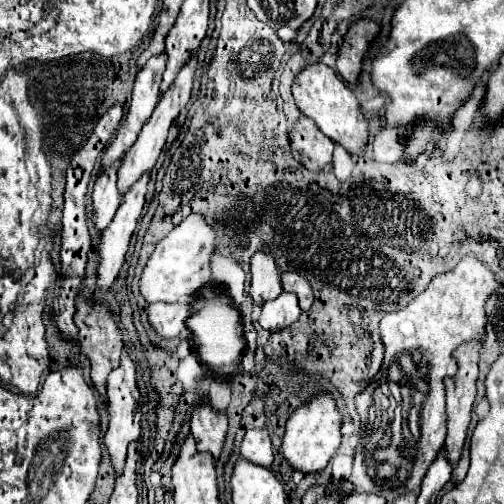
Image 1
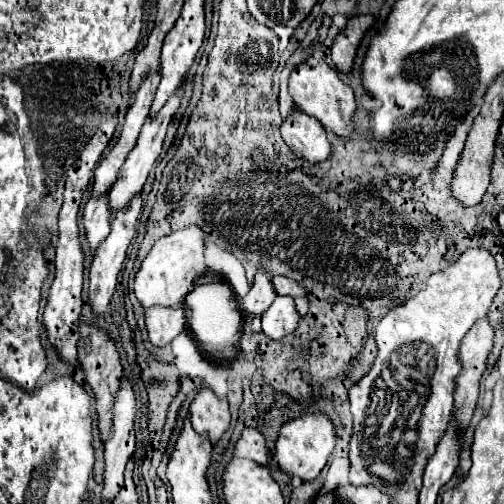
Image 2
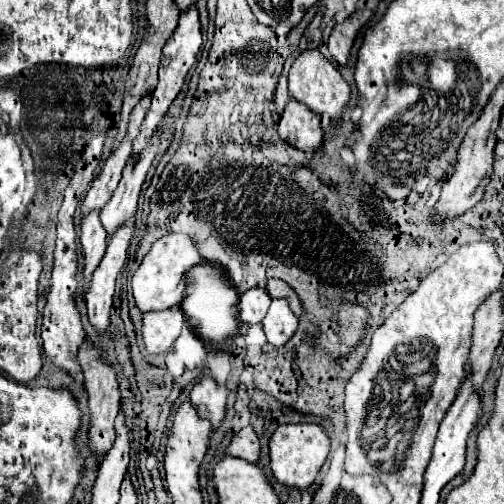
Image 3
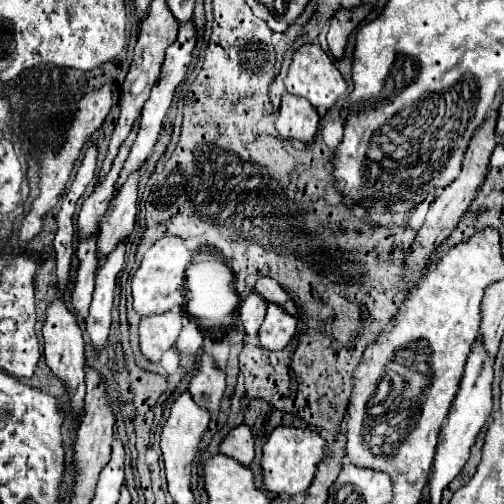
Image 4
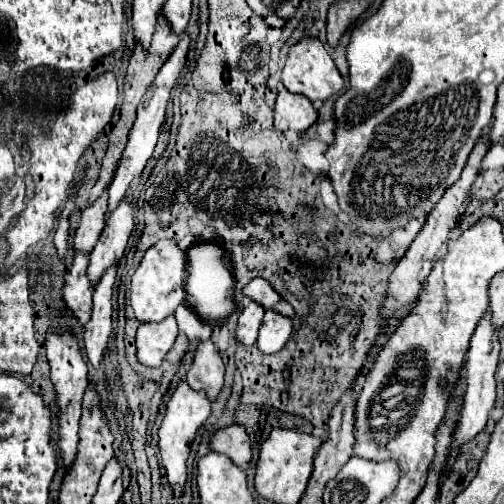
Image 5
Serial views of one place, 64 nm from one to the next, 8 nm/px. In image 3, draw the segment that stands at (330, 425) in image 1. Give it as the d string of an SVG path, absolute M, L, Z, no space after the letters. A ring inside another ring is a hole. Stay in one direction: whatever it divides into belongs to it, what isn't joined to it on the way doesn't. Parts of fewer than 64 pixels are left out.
M282 424L276 428L268 442L268 456L270 456L270 470L276 482L288 486L288 488L298 488L300 492L308 490L326 456L330 452L330 438L326 436L324 428L318 424Z

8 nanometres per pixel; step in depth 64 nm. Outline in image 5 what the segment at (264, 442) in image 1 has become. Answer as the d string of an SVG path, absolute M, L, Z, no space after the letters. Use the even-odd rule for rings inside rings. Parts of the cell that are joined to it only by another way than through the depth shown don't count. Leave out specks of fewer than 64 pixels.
M232 424L226 428L216 430L210 436L210 450L228 456L236 466L246 468L250 458L252 458L252 448L250 448L250 438L246 434L246 428L240 424Z

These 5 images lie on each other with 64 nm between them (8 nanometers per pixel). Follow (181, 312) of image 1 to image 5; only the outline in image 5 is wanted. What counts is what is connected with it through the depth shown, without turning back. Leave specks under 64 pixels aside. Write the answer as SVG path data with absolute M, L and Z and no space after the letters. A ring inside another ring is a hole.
M174 316L156 324L140 324L136 332L136 358L144 366L160 366L178 336Z

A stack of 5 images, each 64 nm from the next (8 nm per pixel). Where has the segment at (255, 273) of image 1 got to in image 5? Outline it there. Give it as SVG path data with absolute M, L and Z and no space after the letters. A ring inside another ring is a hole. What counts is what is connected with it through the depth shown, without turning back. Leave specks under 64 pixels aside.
M248 302L244 306L244 310L240 312L240 318L238 318L238 328L236 328L236 340L240 344L244 344L244 346L256 344L262 316L264 316L264 308L260 308L260 304Z

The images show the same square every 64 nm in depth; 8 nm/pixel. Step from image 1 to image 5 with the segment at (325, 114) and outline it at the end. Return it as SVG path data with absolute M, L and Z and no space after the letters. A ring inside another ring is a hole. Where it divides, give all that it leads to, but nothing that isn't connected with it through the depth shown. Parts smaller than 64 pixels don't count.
M302 38L294 46L290 46L286 64L282 70L282 82L290 92L302 94L302 96L310 98L312 102L326 100L328 96L336 96L338 92L344 90L344 80L334 64L334 60L330 58L330 54L326 52L324 44L318 38Z

